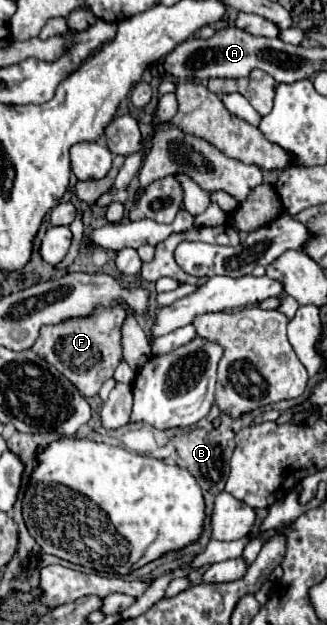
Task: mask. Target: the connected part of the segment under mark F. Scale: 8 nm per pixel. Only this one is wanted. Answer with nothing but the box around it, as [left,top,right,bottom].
[33,307,127,397]

